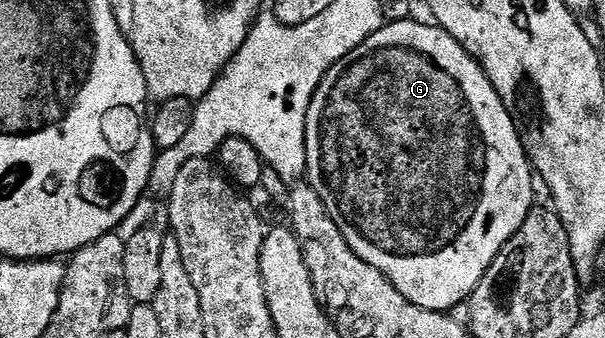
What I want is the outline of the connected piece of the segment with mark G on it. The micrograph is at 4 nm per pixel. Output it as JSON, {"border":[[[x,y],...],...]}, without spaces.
{"border":[[[404,19],[401,23],[385,22],[362,45],[355,47],[346,57],[342,57],[324,75],[324,80],[312,94],[312,100],[306,113],[306,182],[312,186],[314,193],[322,197],[322,205],[326,205],[326,214],[338,225],[342,237],[350,245],[366,265],[374,265],[378,273],[382,273],[392,282],[394,289],[406,297],[414,305],[431,311],[451,312],[471,296],[480,283],[480,279],[488,271],[497,253],[518,233],[522,221],[532,211],[532,179],[534,168],[530,162],[529,152],[524,151],[524,143],[520,140],[520,131],[508,112],[509,104],[494,89],[494,85],[486,77],[477,59],[472,59],[450,33],[441,27],[428,23],[415,23],[412,19]]]}

